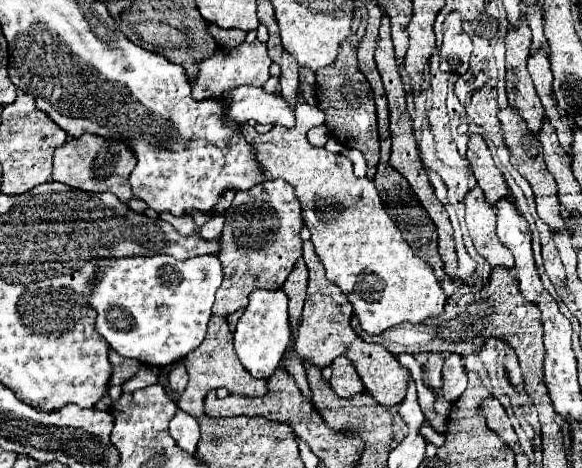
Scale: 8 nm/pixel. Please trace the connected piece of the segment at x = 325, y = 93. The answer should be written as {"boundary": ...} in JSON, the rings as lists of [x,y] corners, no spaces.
{"boundary":[[[344,44],[340,48],[340,54],[336,62],[324,70],[318,70],[316,74],[316,100],[318,108],[324,114],[332,114],[332,122],[336,122],[336,130],[340,130],[340,144],[346,148],[356,148],[364,154],[368,162],[368,178],[372,180],[376,174],[376,164],[378,164],[378,152],[380,152],[380,142],[378,142],[378,126],[376,126],[376,108],[374,108],[374,94],[364,78],[364,74],[358,70],[358,58],[356,50],[350,44]]]}

